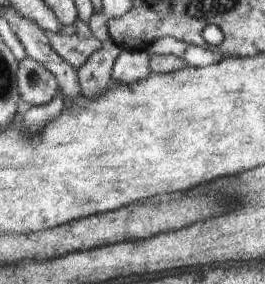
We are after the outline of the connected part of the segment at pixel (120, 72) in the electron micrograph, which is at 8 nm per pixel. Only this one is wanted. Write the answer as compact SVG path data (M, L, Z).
M122 49L113 63L112 79L125 86L137 86L139 80L145 80L151 74L149 54L146 49Z

